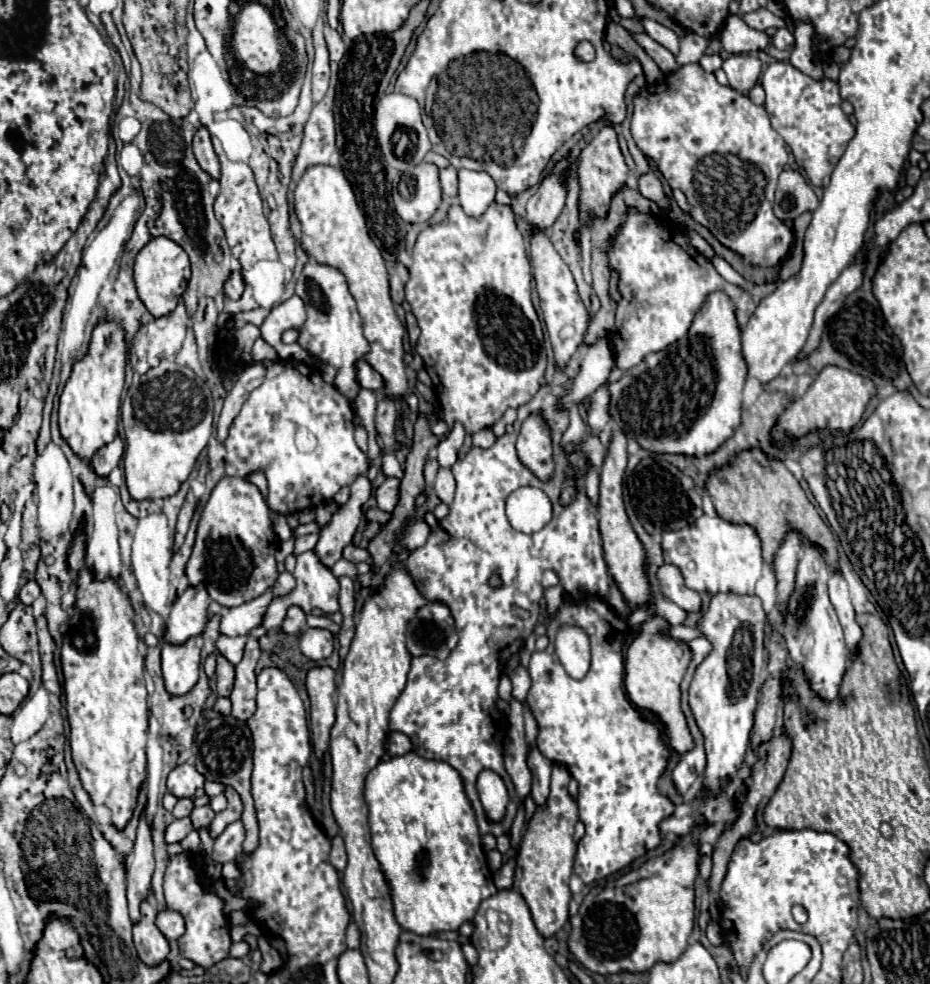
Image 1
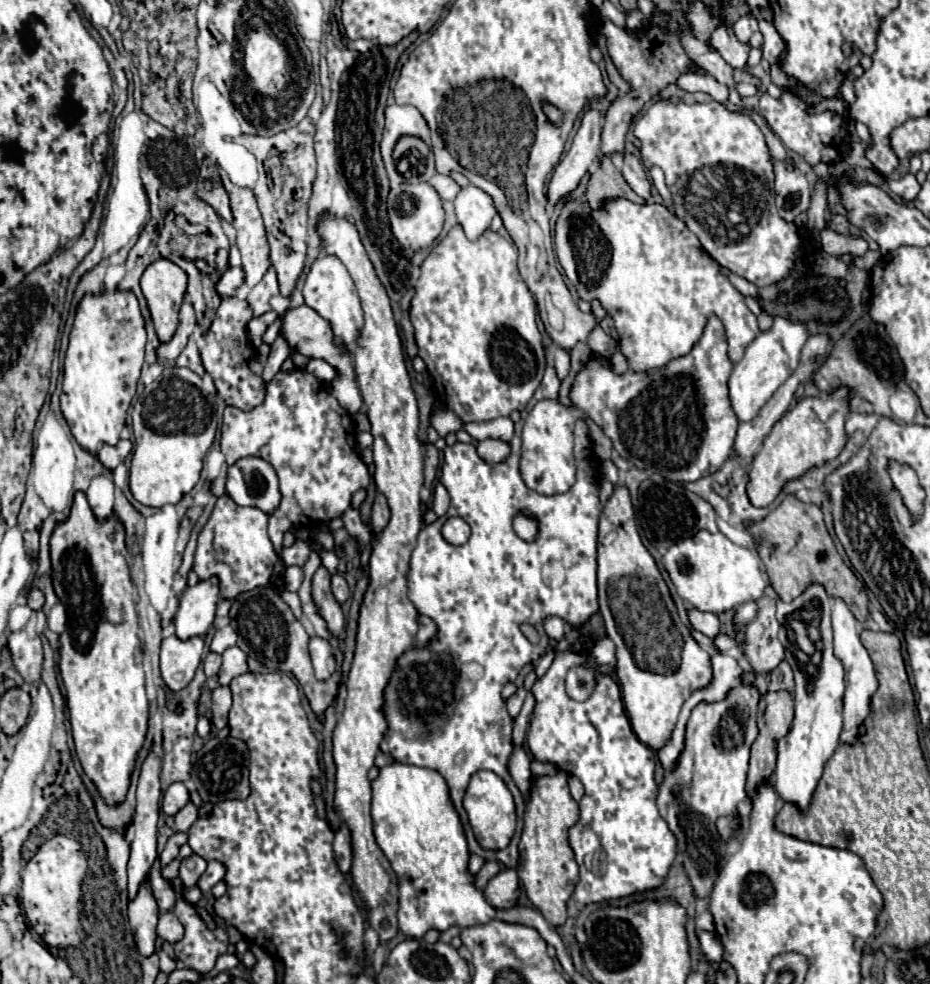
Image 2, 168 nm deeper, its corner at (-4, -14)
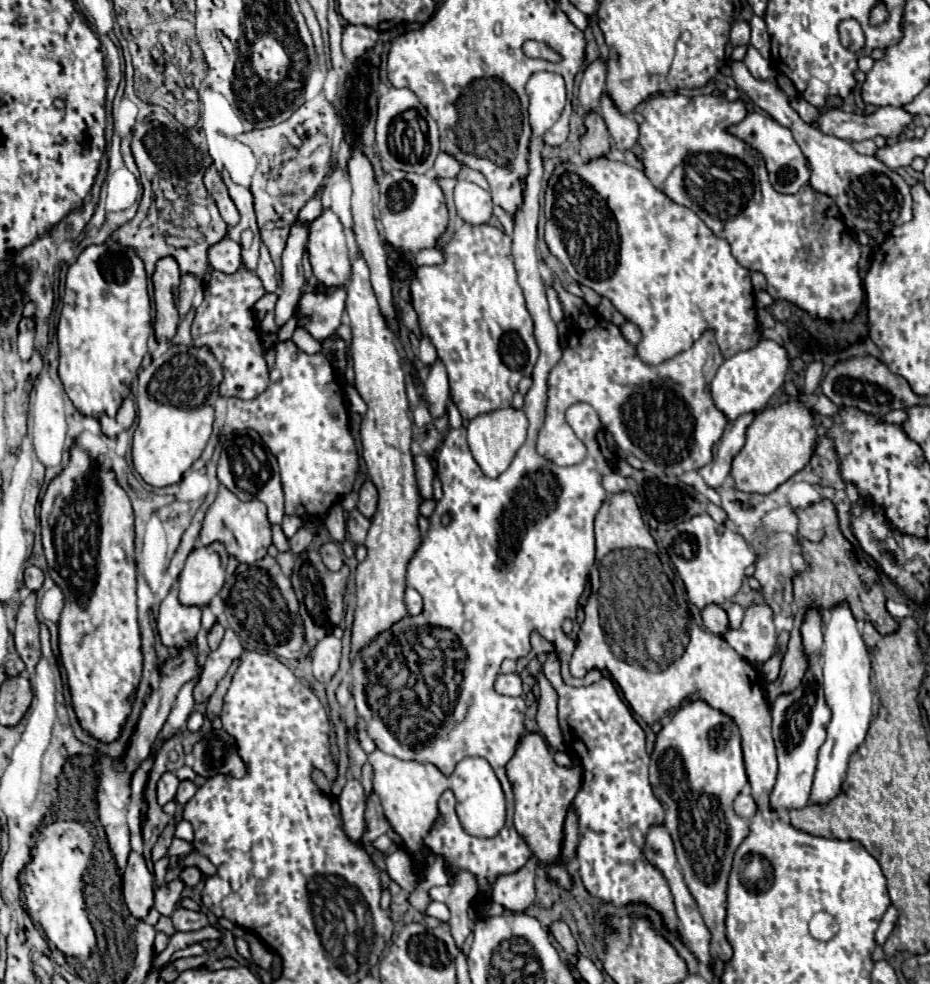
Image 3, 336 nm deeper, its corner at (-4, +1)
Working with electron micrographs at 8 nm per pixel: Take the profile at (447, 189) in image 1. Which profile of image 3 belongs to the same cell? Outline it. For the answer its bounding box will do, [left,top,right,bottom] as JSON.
[434,152,460,178]

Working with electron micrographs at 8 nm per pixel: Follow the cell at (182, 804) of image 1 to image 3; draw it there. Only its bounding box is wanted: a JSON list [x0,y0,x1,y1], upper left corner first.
[176,780,196,804]

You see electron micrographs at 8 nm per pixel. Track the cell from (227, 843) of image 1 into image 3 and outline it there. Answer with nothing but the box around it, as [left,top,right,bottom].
[180,866,202,886]

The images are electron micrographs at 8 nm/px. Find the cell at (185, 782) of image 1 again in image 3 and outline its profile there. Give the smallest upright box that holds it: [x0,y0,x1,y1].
[158,772,180,806]

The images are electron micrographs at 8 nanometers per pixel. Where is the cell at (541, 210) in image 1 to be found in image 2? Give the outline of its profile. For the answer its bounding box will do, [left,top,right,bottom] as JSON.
[548,109,604,205]

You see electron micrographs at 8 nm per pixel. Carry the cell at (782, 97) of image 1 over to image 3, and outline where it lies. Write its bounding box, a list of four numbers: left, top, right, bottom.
[744,46,776,80]

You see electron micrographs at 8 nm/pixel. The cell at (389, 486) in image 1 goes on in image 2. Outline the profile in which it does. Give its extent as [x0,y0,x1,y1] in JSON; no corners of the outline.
[370,493,390,533]

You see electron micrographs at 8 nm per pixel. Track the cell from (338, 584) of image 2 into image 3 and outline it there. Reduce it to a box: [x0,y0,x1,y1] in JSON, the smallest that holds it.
[320,542,344,572]

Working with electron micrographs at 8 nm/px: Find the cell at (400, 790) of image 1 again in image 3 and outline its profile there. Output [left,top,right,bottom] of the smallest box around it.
[368,750,448,864]

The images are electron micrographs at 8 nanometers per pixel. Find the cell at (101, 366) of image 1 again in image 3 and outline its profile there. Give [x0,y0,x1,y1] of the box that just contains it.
[58,244,152,418]

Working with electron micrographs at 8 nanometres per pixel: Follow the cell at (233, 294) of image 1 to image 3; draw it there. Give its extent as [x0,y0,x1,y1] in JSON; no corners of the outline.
[208,238,242,274]

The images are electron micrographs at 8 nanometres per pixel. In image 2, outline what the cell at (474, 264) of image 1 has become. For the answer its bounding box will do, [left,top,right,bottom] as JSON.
[410,225,546,421]

